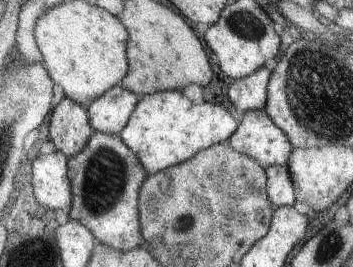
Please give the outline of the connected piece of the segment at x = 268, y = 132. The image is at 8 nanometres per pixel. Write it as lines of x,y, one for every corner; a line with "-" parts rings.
262,110
244,112
239,129
226,141
230,147
256,160
261,168
286,166
291,140

